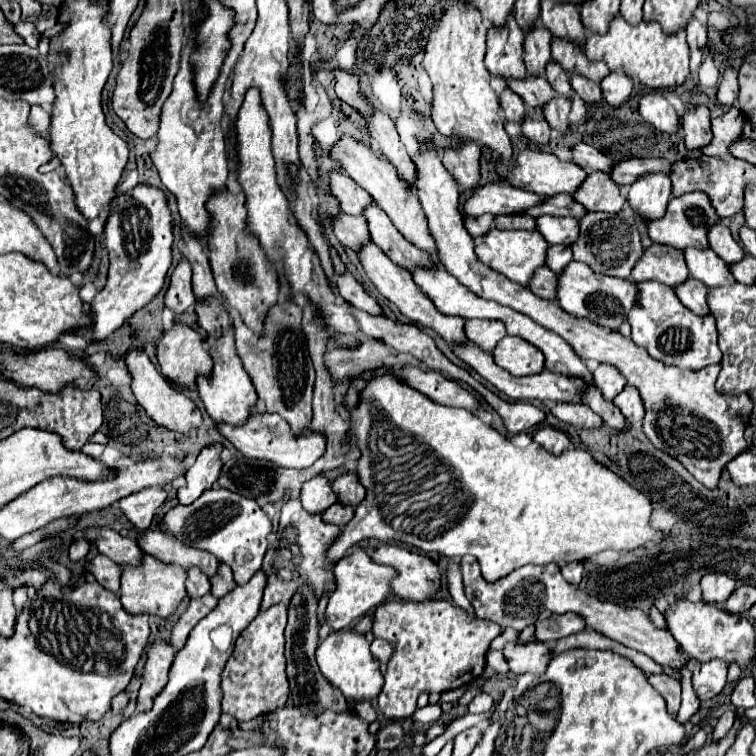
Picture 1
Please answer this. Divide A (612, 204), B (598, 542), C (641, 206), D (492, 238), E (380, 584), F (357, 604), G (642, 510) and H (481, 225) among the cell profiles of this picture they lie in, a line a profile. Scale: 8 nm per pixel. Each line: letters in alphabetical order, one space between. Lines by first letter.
A
B G
C
D
E F
H

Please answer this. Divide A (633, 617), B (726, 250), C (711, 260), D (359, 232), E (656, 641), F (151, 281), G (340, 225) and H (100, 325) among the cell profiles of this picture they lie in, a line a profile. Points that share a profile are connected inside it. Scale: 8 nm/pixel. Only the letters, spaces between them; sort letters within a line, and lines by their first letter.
A E
B
C
D G
F H

